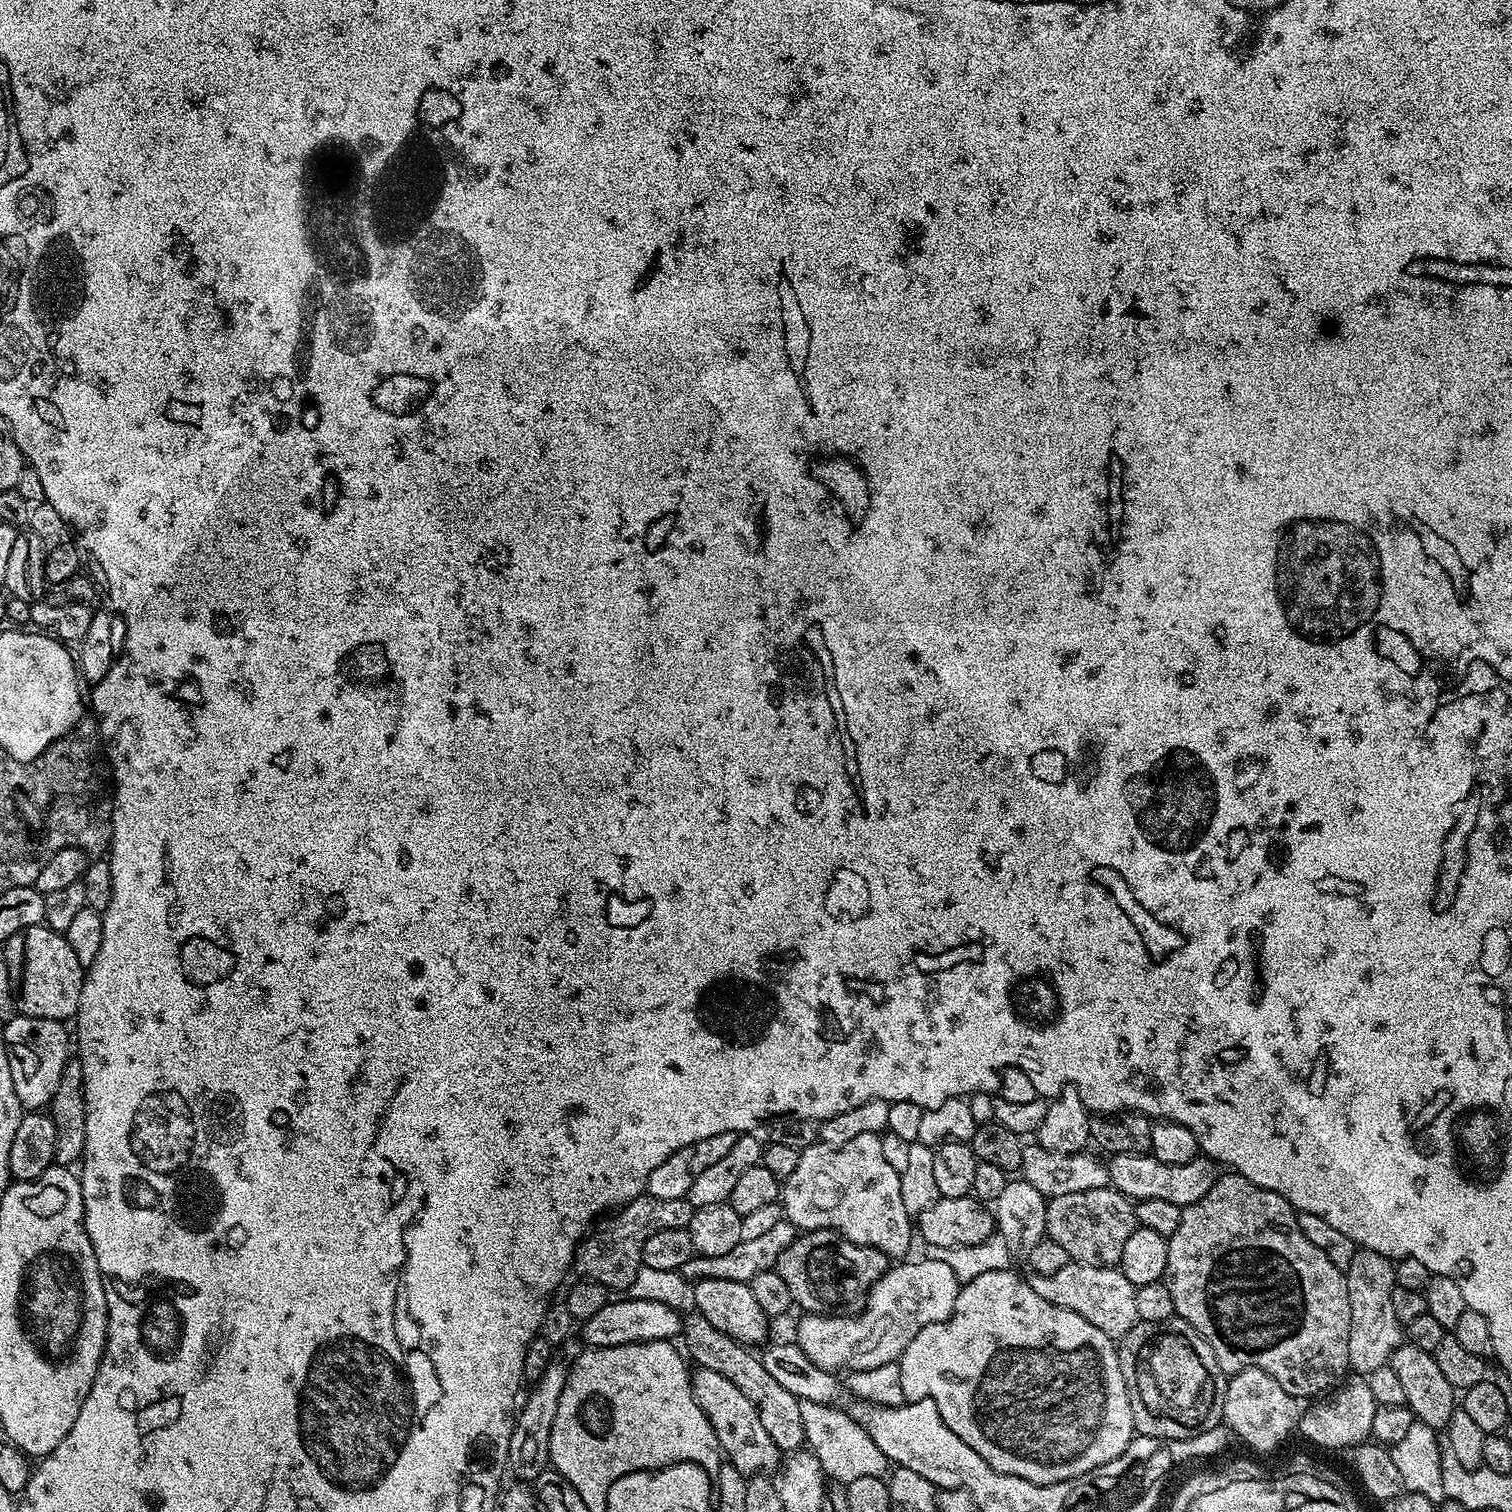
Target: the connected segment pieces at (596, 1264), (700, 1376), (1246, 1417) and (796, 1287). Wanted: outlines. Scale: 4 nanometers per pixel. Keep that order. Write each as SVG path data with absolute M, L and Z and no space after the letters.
M645 1194L631 1200L601 1219L576 1245L575 1271L580 1271L583 1279L598 1282L609 1290L630 1287L636 1275L642 1272L640 1259L646 1238L650 1238L650 1234L658 1234L658 1230L687 1228L693 1211L692 1204L686 1198L654 1198Z
M697 1367L692 1372L692 1389L698 1406L702 1406L702 1410L708 1415L708 1421L727 1463L733 1464L747 1478L757 1474L772 1474L768 1472L775 1473L781 1467L780 1447L774 1442L774 1438L770 1438L770 1434L766 1434L762 1418L758 1418L758 1410L750 1402L750 1398L746 1398L746 1394L742 1394L742 1390L734 1386L734 1382L722 1378L722 1374L717 1374L714 1370Z
M1241 1368L1229 1379L1224 1395L1224 1405L1228 1407L1228 1425L1240 1437L1251 1440L1259 1448L1271 1448L1277 1440L1287 1441L1291 1432L1297 1431L1302 1408L1296 1404L1299 1404L1297 1397L1286 1394L1273 1376L1257 1368Z
M823 1228L817 1232L804 1232L797 1235L795 1242L786 1250L782 1250L782 1254L778 1258L774 1269L778 1274L782 1274L782 1278L786 1281L786 1287L792 1295L793 1305L797 1309L803 1310L808 1314L828 1314L839 1306L843 1300L859 1301L861 1297L867 1293L874 1282L878 1282L878 1278L882 1278L884 1273L890 1267L890 1257L882 1254L873 1248L867 1248L861 1244L850 1242L845 1236L839 1236L837 1232L830 1228Z

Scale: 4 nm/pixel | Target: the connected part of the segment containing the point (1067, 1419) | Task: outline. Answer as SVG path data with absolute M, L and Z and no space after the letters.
M1004 1268L979 1274L961 1287L952 1315L947 1320L926 1326L918 1334L914 1334L914 1342L906 1346L898 1361L902 1394L908 1402L932 1400L936 1403L938 1414L942 1414L946 1426L950 1426L950 1430L954 1430L954 1434L958 1434L958 1438L962 1438L966 1446L978 1450L978 1454L982 1454L982 1458L986 1458L986 1462L994 1470L1026 1478L1026 1482L1035 1484L1066 1482L1118 1458L1126 1450L1126 1446L1130 1446L1136 1427L1130 1410L1130 1394L1126 1378L1122 1374L1122 1366L1116 1353L1117 1345L1113 1337L1102 1334L1102 1330L1098 1330L1098 1326L1093 1326L1091 1322L1086 1322L1082 1314L1074 1314L1074 1310L1066 1310L1062 1306L1046 1302L1046 1298L1038 1298L1038 1294L1034 1294L1034 1290L1028 1285L1027 1279L1012 1271Z

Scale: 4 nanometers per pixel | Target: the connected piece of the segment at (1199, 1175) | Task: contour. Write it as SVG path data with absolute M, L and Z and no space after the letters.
M1118 1154L1107 1161L1107 1166L1111 1187L1129 1200L1135 1202L1146 1198L1163 1198L1165 1202L1174 1202L1181 1206L1198 1202L1198 1198L1205 1196L1210 1191L1210 1186L1214 1186L1218 1175L1216 1161L1203 1154L1182 1166L1166 1166L1166 1162L1158 1162L1158 1158L1150 1154Z

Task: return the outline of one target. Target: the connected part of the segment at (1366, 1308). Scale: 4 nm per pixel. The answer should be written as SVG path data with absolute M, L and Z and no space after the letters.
M1360 1248L1354 1254L1346 1273L1350 1298L1350 1334L1348 1335L1348 1366L1356 1374L1378 1370L1391 1361L1394 1350L1402 1343L1402 1326L1394 1314L1392 1295L1396 1286L1396 1270L1389 1257Z

